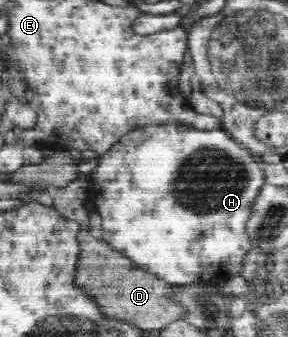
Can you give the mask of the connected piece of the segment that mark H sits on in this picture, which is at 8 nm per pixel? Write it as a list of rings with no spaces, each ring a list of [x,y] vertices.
[[[166,123],[165,125],[148,125],[138,127],[136,130],[124,134],[109,152],[104,155],[96,155],[98,166],[86,177],[90,186],[87,188],[89,200],[94,200],[96,210],[102,219],[102,230],[104,241],[108,241],[112,248],[116,248],[122,254],[134,261],[138,267],[146,269],[148,272],[160,277],[163,281],[173,285],[186,285],[196,282],[210,282],[214,285],[222,283],[231,276],[238,276],[242,272],[244,266],[244,256],[254,249],[252,239],[246,236],[246,227],[244,224],[248,222],[248,216],[252,214],[252,206],[256,202],[256,196],[260,192],[260,188],[264,186],[263,167],[260,162],[256,162],[256,156],[252,152],[248,152],[240,141],[234,139],[224,130],[196,130],[196,127],[180,126],[178,124]]]

